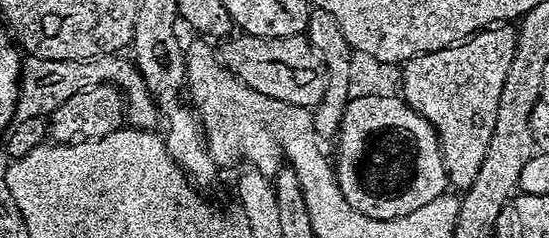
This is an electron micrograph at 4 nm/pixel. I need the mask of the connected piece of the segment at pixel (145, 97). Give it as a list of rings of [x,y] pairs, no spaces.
[[[114,54],[111,56],[96,56],[95,58],[87,58],[86,60],[52,60],[51,58],[35,58],[34,56],[25,56],[21,65],[21,78],[19,81],[19,91],[17,93],[17,109],[18,113],[26,116],[43,116],[48,117],[49,113],[55,111],[60,104],[67,102],[67,98],[71,98],[71,94],[79,94],[79,90],[87,90],[87,86],[99,86],[100,84],[113,84],[121,92],[125,102],[125,118],[126,121],[134,128],[154,127],[153,123],[158,123],[159,109],[153,102],[153,96],[147,90],[147,86],[143,82],[143,78],[139,74],[137,65],[132,59],[126,58],[124,55]]]

